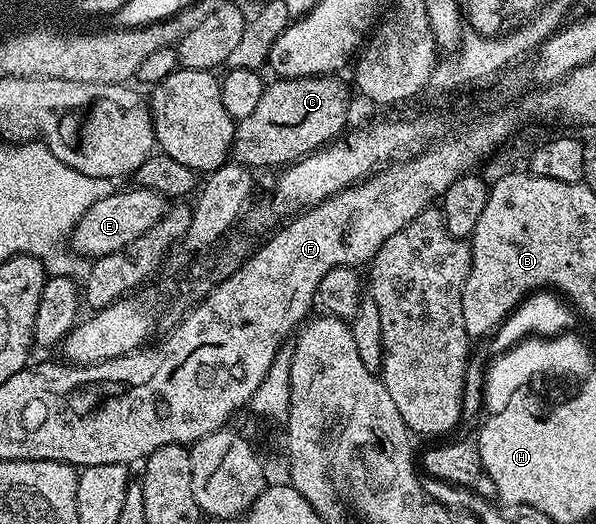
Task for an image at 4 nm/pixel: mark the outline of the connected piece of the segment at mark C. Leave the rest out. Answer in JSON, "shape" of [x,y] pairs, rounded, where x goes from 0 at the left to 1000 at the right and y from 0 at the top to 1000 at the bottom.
{"shape":[[[547,143],[453,153],[428,212],[414,227],[396,233],[389,305],[426,326],[450,315],[483,319],[574,260],[577,239],[586,231],[586,170],[572,151],[565,143]]]}

